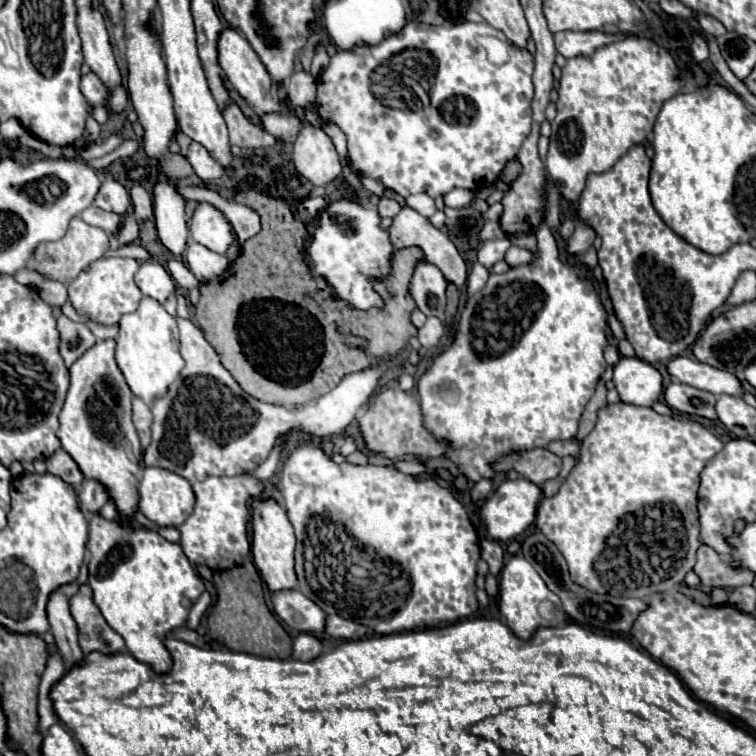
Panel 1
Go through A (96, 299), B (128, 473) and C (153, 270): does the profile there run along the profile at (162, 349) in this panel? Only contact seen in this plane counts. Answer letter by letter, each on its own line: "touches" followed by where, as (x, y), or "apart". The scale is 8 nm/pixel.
A: touches (130, 310)
B: touches (120, 370)
C: touches (153, 299)

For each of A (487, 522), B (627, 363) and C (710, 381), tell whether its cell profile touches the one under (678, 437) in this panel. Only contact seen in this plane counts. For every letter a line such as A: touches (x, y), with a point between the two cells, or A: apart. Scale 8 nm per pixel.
A: touches (536, 512)
B: touches (635, 404)
C: apart

